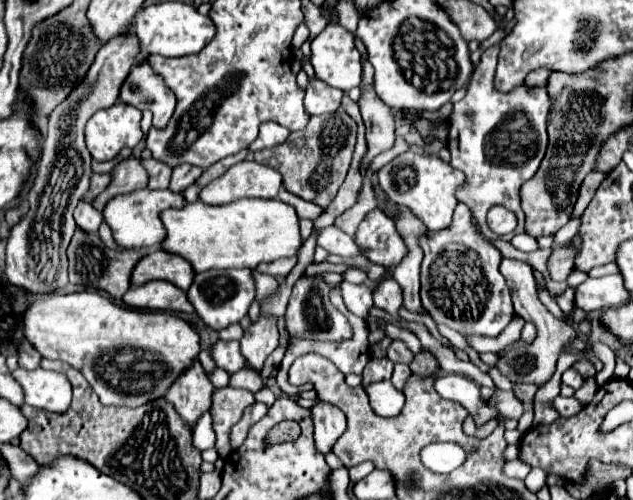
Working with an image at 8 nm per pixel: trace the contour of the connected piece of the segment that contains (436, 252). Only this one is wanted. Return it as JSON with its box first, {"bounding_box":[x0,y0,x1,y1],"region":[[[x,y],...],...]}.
{"bounding_box":[421,203,513,335],"region":[[[459,203],[451,227],[427,233],[421,239],[425,253],[421,265],[421,303],[435,323],[445,323],[461,333],[499,335],[513,317],[511,293],[499,271],[501,253],[481,239],[471,223],[471,211]]]}

